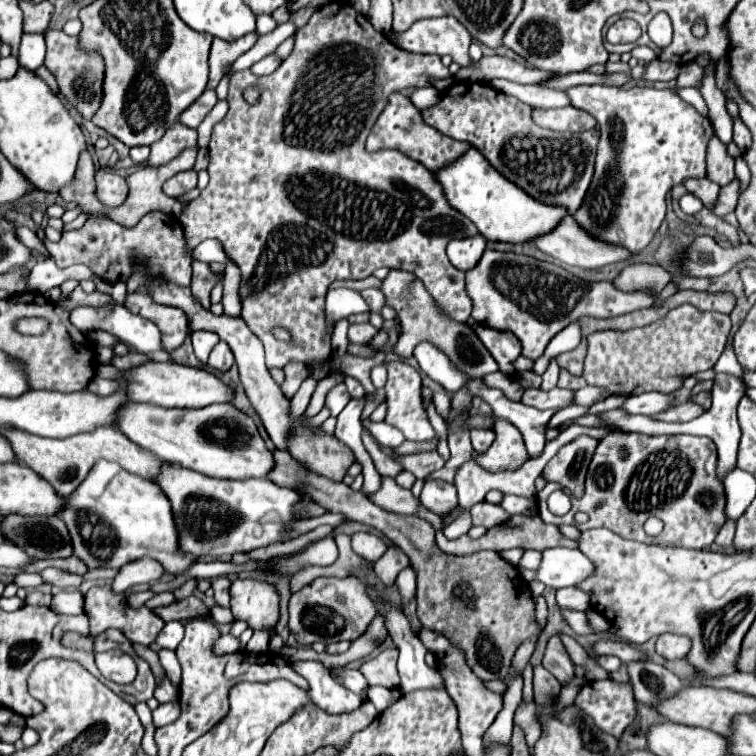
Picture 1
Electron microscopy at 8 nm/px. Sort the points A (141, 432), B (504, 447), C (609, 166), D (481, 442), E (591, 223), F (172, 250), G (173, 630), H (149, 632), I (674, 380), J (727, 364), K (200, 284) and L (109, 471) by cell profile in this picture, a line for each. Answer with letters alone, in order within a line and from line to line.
A
B
C E
D
F
G
H
I
J
K
L

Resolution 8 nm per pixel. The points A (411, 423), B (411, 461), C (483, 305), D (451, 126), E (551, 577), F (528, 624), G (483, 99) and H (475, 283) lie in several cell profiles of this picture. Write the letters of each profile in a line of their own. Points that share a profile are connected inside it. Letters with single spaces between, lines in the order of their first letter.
A
B
C H
D G
E
F

